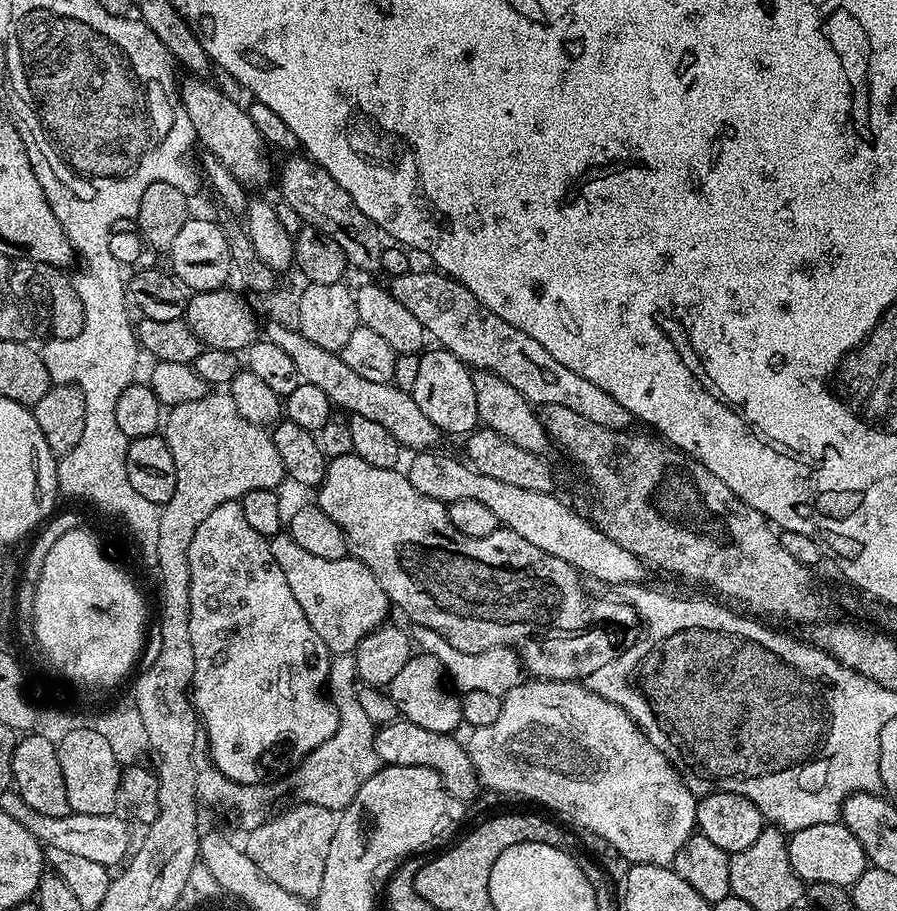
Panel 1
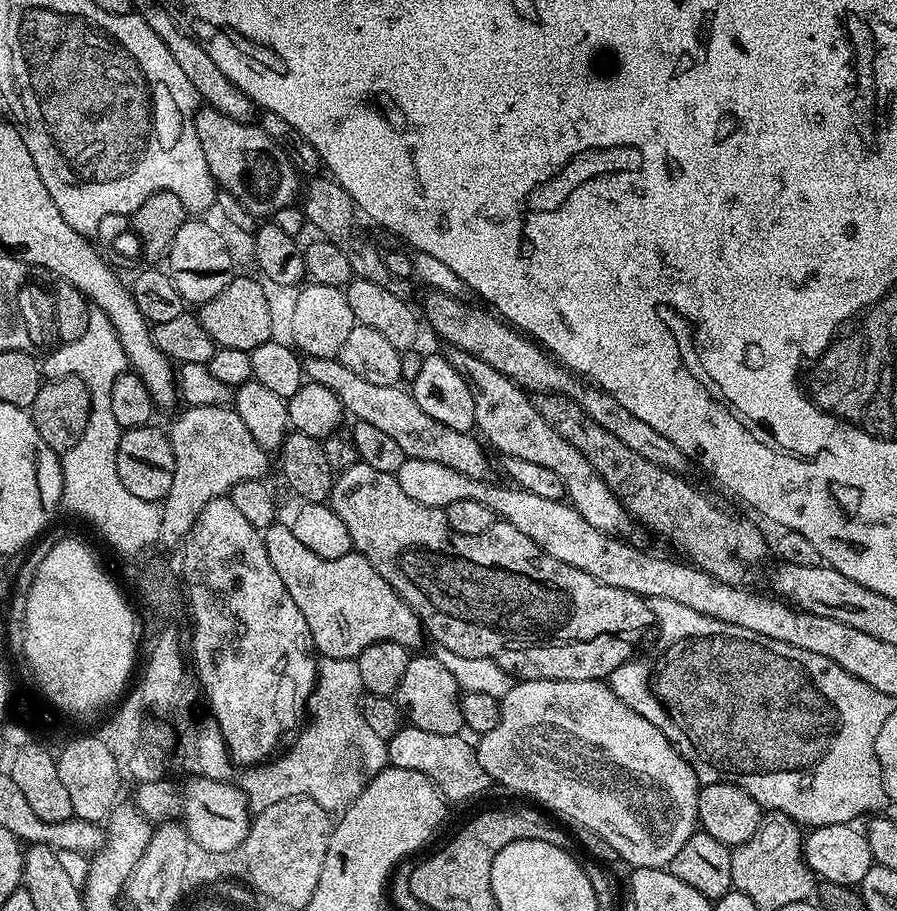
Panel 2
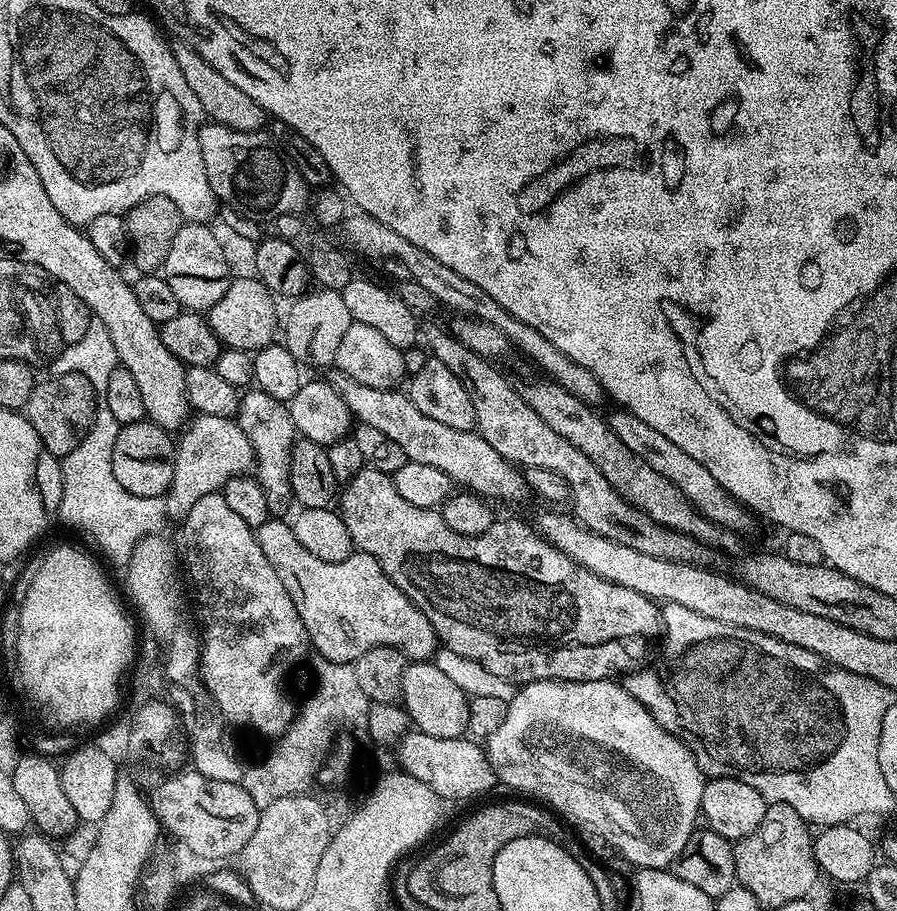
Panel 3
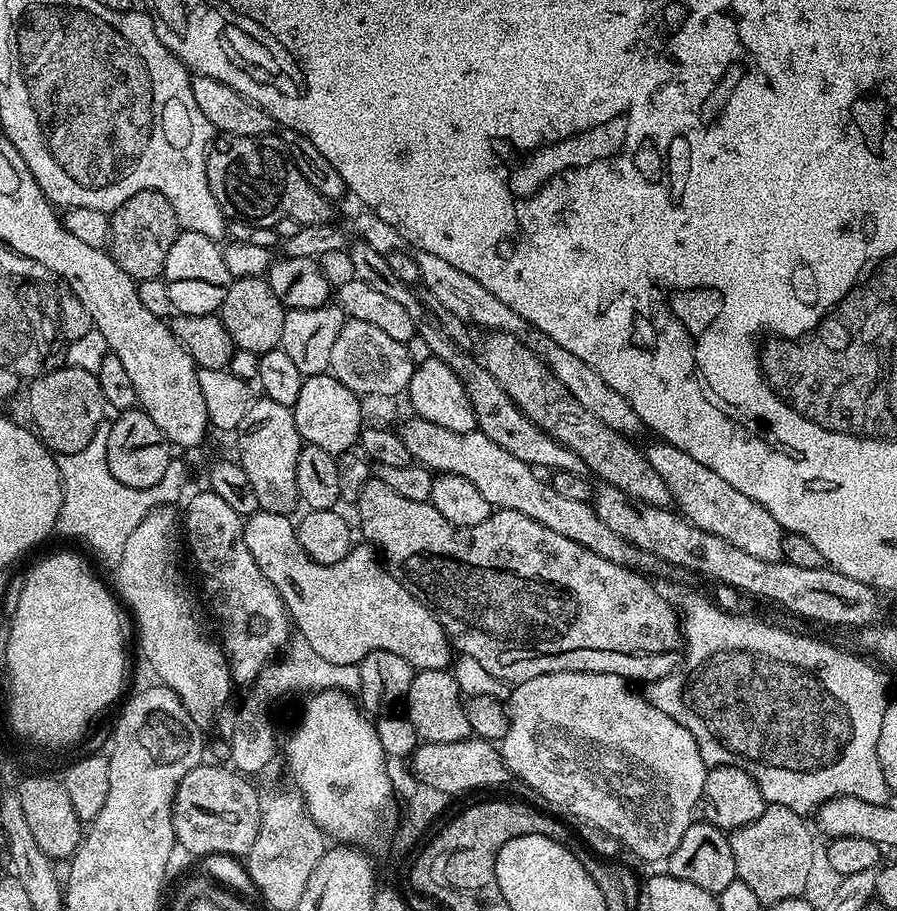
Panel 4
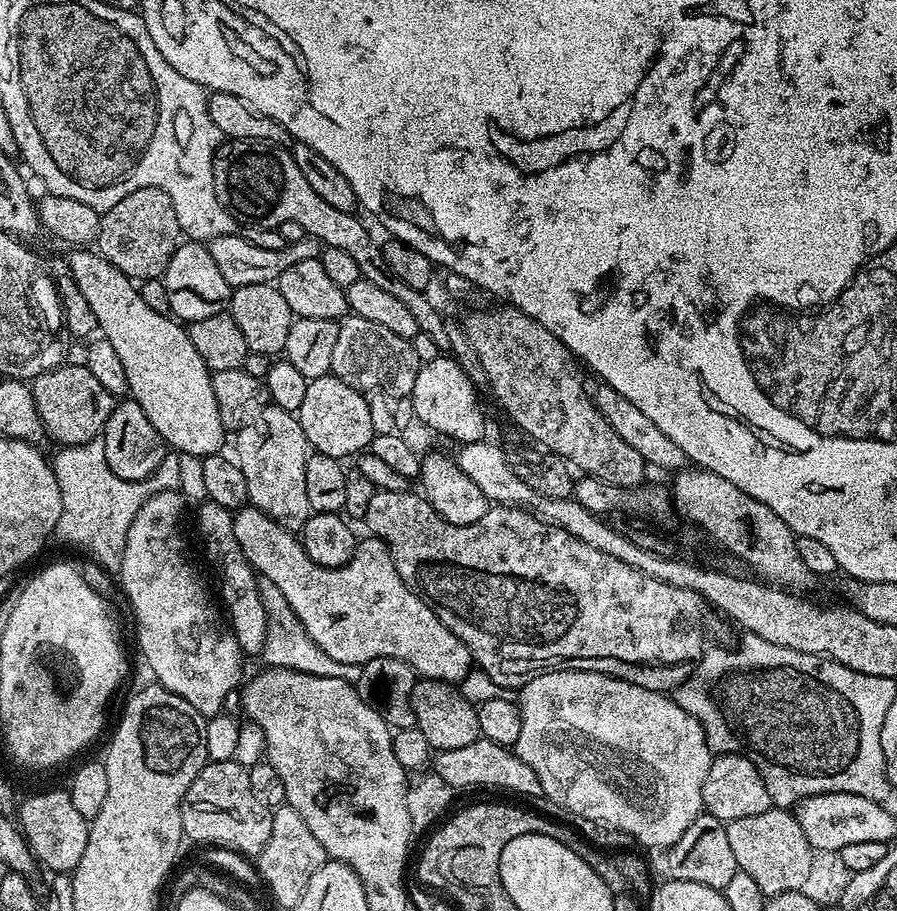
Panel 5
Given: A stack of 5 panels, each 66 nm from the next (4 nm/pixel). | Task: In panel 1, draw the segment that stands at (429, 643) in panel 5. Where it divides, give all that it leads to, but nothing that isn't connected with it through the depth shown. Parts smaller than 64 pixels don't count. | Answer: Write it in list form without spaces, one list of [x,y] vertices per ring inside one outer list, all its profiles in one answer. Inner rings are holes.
[[[287,534],[271,537],[270,543],[274,562],[282,566],[282,574],[286,574],[286,582],[298,606],[302,606],[302,614],[314,626],[318,638],[326,642],[329,653],[355,653],[362,638],[389,619],[388,595],[361,560],[314,558],[314,554],[302,550]]]

